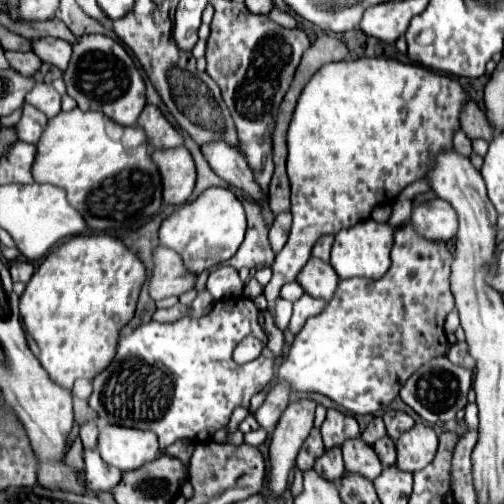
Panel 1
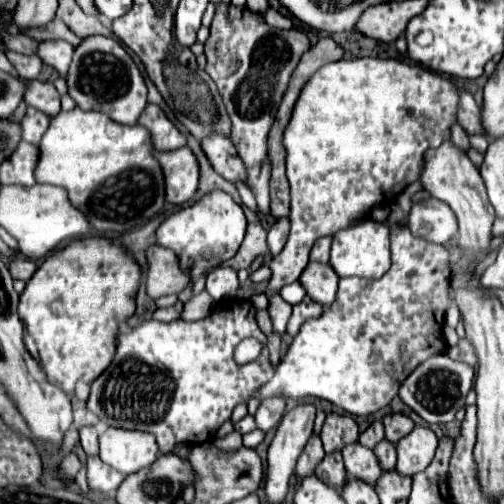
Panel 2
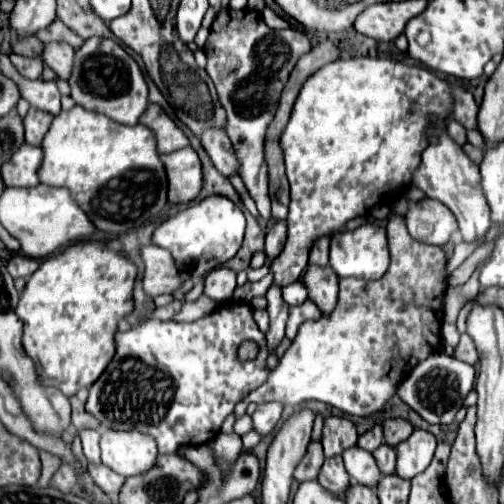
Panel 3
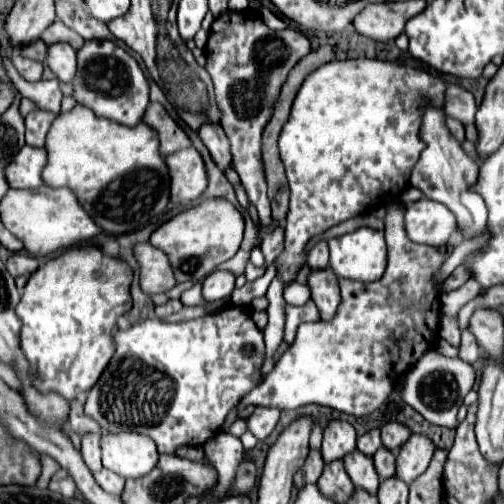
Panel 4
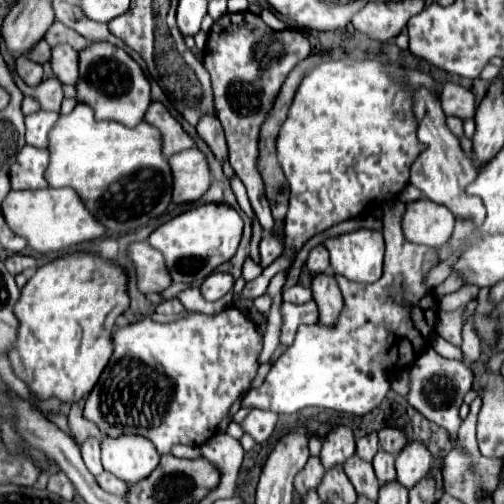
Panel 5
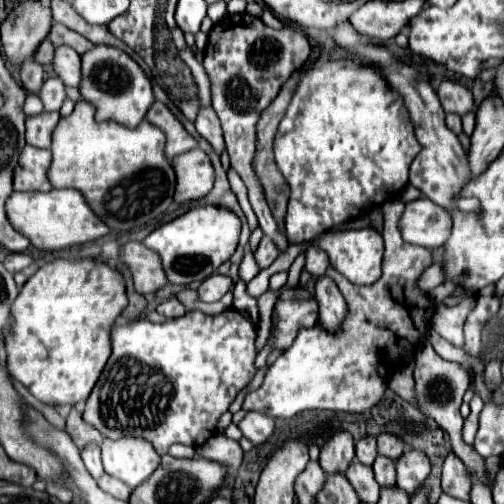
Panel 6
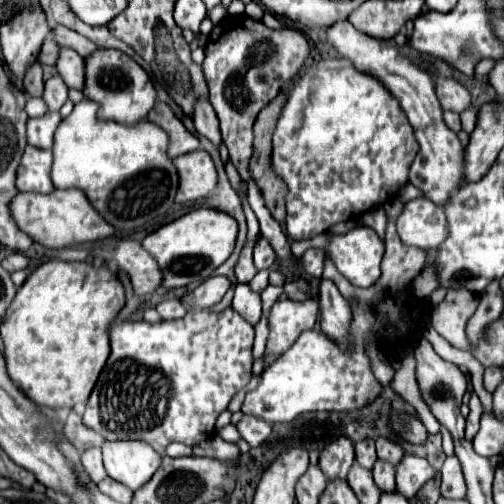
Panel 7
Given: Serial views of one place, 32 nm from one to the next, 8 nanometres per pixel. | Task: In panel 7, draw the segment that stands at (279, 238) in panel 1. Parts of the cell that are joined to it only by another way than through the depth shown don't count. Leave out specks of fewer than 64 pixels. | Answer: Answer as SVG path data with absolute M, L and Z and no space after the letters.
M260 238L256 248L254 248L254 266L256 266L256 270L270 268L274 264L274 260L276 260L274 250L270 248L270 244L264 238Z

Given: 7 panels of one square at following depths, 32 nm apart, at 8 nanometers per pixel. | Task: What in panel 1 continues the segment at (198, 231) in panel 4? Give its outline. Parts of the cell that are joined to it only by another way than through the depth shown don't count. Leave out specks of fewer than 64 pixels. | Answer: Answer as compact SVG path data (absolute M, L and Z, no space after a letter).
M208 188L198 196L198 200L172 212L162 222L158 238L162 246L176 250L182 256L184 266L198 276L200 272L214 270L222 262L230 260L240 248L244 232L246 232L246 216L242 202L236 200L236 196L230 190Z

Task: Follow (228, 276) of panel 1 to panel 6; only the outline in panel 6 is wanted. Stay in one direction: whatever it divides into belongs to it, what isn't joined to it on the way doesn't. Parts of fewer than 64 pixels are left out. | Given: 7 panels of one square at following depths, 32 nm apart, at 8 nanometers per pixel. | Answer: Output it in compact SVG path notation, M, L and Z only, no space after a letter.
M212 274L208 280L200 284L196 292L198 292L200 302L218 302L230 288L232 288L232 280L228 276Z

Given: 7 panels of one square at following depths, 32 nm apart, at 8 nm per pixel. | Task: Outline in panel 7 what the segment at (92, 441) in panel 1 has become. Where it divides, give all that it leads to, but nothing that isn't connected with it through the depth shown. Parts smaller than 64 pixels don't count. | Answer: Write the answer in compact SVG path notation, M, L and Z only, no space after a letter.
M100 448L86 450L82 454L82 466L84 466L86 474L90 476L90 480L94 480L94 484L100 482L100 478L108 476L106 470L104 470L104 464L102 464L102 452L100 452Z

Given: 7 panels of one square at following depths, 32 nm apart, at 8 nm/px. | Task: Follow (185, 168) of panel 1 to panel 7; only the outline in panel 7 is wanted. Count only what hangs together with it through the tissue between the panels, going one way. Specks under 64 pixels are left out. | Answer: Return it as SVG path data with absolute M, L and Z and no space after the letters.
M196 150L184 156L174 158L174 164L180 174L180 186L176 194L176 202L194 202L206 198L218 184L218 174L214 160L206 150Z

